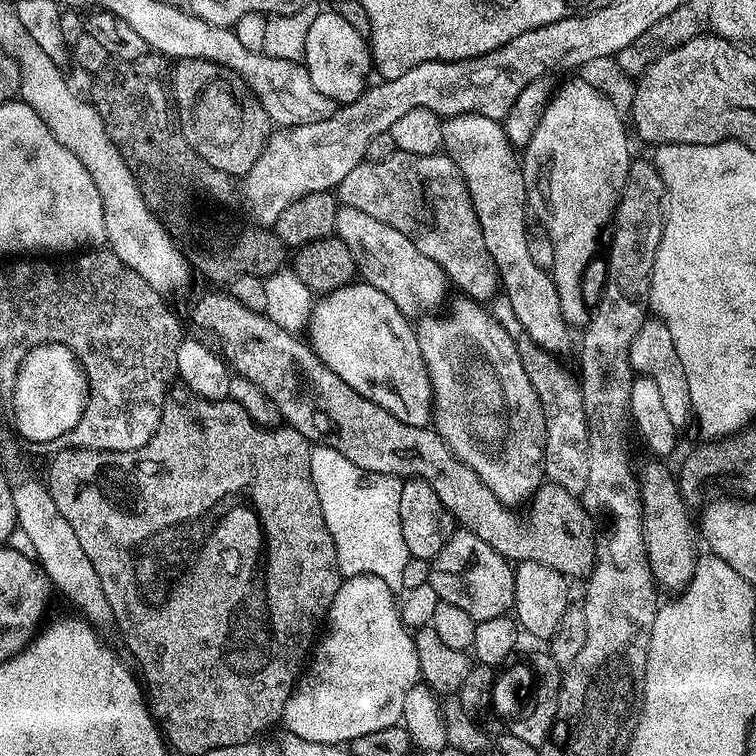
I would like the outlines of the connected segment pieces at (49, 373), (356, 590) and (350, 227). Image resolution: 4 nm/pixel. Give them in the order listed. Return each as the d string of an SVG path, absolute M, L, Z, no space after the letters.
M64 344L38 347L27 355L13 381L14 430L23 440L56 443L78 424L88 395L88 382L76 356Z
M350 576L346 582L341 583L340 589L334 594L332 608L329 609L326 619L326 630L328 633L315 645L314 655L307 665L306 671L301 675L292 695L285 704L282 717L283 727L288 727L291 735L301 736L306 742L318 742L319 744L347 745L350 738L362 738L362 734L374 734L375 728L395 728L403 714L405 705L405 691L411 688L414 682L420 680L420 667L418 666L418 650L414 647L414 636L411 631L406 630L402 617L398 614L398 604L395 599L390 598L386 585L373 576Z
M337 207L335 235L354 254L354 262L358 276L363 283L374 286L374 290L382 290L398 310L409 318L424 316L427 312L436 312L444 304L444 295L450 289L450 281L445 276L442 266L434 262L434 258L426 258L406 234L398 234L392 226L370 218L370 214L362 214L353 208Z

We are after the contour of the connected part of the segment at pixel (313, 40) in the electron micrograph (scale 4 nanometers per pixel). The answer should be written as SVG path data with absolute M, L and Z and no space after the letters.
M321 10L311 23L302 63L310 74L310 82L314 82L314 90L318 90L318 94L326 94L326 98L330 98L338 106L352 104L363 94L370 84L368 75L371 77L374 72L369 41L362 34L358 34L358 30L354 30L354 26L350 26L350 22L346 22L346 18L342 18L335 10Z

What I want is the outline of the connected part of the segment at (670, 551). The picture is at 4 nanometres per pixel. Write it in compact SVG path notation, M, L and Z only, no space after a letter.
M652 462L656 464L648 464L644 469L638 472L638 485L640 491L640 518L642 520L642 534L644 535L644 545L646 546L646 554L652 578L656 581L661 589L676 588L672 590L683 590L690 582L690 578L694 574L694 566L696 565L696 557L698 549L696 549L696 540L698 544L698 536L692 533L692 522L688 518L690 509L684 504L684 499L680 493L680 485L677 477L667 468L667 463Z

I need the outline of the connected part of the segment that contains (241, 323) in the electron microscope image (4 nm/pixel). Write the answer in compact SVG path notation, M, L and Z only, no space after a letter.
M212 291L216 292L204 293L193 304L193 324L205 333L202 333L205 337L210 336L209 341L235 375L250 378L254 386L260 387L268 398L273 399L274 406L278 406L280 411L281 421L287 427L298 430L298 434L302 434L302 438L306 438L309 445L338 450L338 454L350 458L350 462L354 462L354 466L358 466L363 473L377 472L387 476L425 480L463 531L482 538L486 546L502 554L509 562L542 562L542 566L550 566L550 570L558 570L569 578L588 578L593 575L598 559L598 532L592 517L584 511L584 505L573 493L566 492L551 482L541 483L530 497L527 505L529 508L524 513L518 512L520 510L515 507L502 503L494 490L490 490L490 486L486 486L486 482L482 482L482 478L478 478L478 474L470 470L466 462L462 462L452 453L450 446L440 437L435 427L419 428L394 418L392 414L346 386L346 382L342 382L342 378L338 378L338 374L334 374L330 366L322 363L309 345L307 348L300 340L301 337L283 330L267 313L247 309L230 292Z

